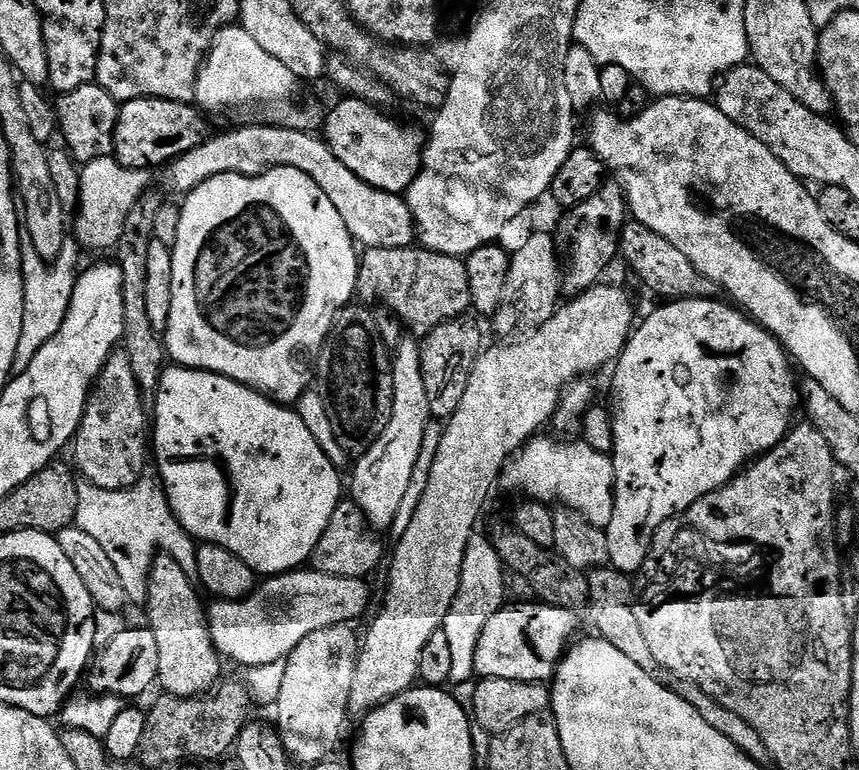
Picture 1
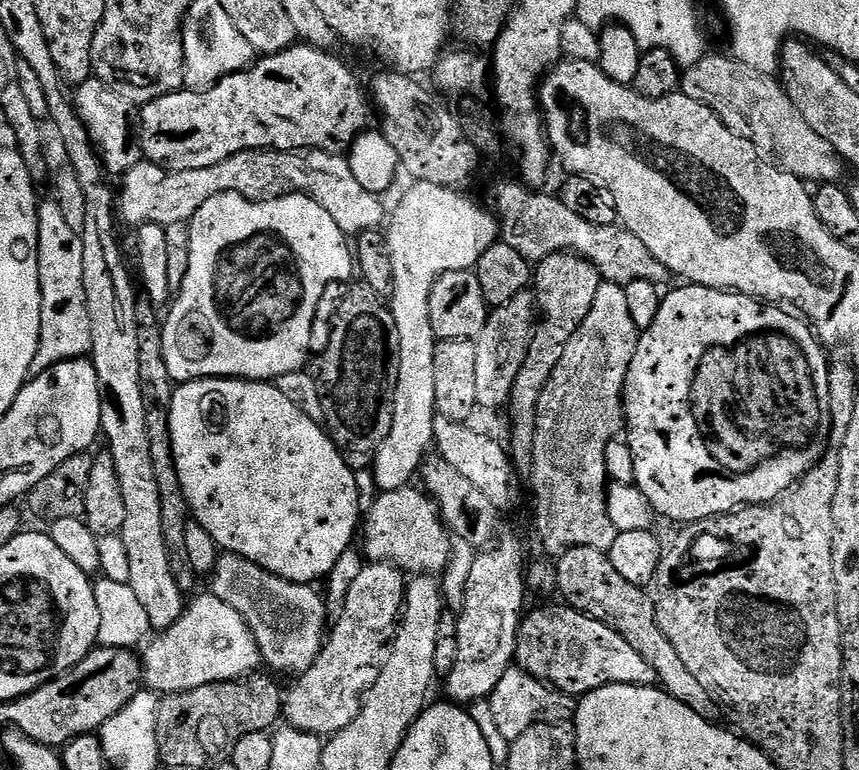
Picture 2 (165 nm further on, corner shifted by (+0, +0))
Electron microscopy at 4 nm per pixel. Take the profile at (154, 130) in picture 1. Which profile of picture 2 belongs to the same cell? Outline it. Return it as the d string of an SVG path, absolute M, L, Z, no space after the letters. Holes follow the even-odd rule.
M297 42L291 48L284 48L281 52L273 52L257 59L255 63L244 69L242 72L235 72L229 76L222 77L219 82L213 84L211 88L203 92L193 92L191 90L181 90L171 92L162 98L152 100L149 104L143 105L139 109L140 118L140 145L144 151L144 160L153 164L159 164L169 170L184 168L202 168L212 167L215 164L222 163L232 157L247 151L248 149L272 149L280 152L295 153L297 150L320 149L326 152L335 152L339 154L347 153L352 143L359 138L360 133L369 127L368 108L370 112L370 96L360 85L358 77L352 73L352 68L344 60L336 57L337 53L323 48L314 48L311 44Z

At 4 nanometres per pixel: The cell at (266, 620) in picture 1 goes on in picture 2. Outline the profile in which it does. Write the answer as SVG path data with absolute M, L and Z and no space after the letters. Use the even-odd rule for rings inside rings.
M211 594L199 596L195 597L197 600L193 604L191 601L185 607L182 618L178 618L178 622L174 622L169 628L163 629L162 634L153 635L147 641L148 649L142 652L143 683L157 694L189 692L198 686L217 684L223 680L239 680L255 673L259 669L256 667L261 667L262 661L258 642L254 638L250 626L246 626L242 614L238 614L238 610L234 610L234 606L226 606L226 602L222 602L217 596Z

